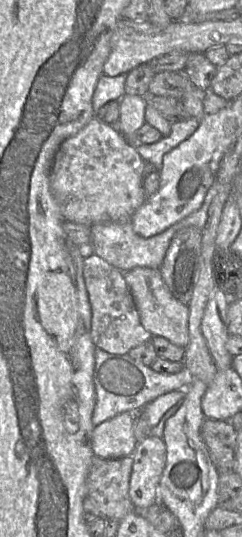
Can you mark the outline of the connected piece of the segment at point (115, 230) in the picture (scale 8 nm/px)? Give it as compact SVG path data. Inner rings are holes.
M217 180L209 188L202 206L192 214L188 215L181 221L170 226L163 232L149 238L143 238L137 235L133 228L131 220L122 220L117 222L105 222L91 225L91 246L92 253L104 259L106 262L116 267L123 273L135 267L148 267L159 269L165 254L169 248L170 242L174 235L186 227L195 227L203 230L207 218L209 206L217 192Z

